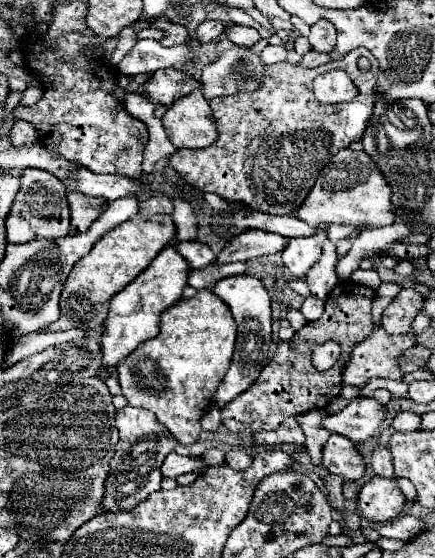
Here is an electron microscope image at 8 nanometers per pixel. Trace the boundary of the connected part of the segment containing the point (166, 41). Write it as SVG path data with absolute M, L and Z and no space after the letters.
M154 19L152 25L158 27L158 29L164 29L164 31L166 31L166 37L160 41L164 47L172 47L172 45L184 43L184 41L188 39L188 31L184 29L184 25L170 23L168 19Z

